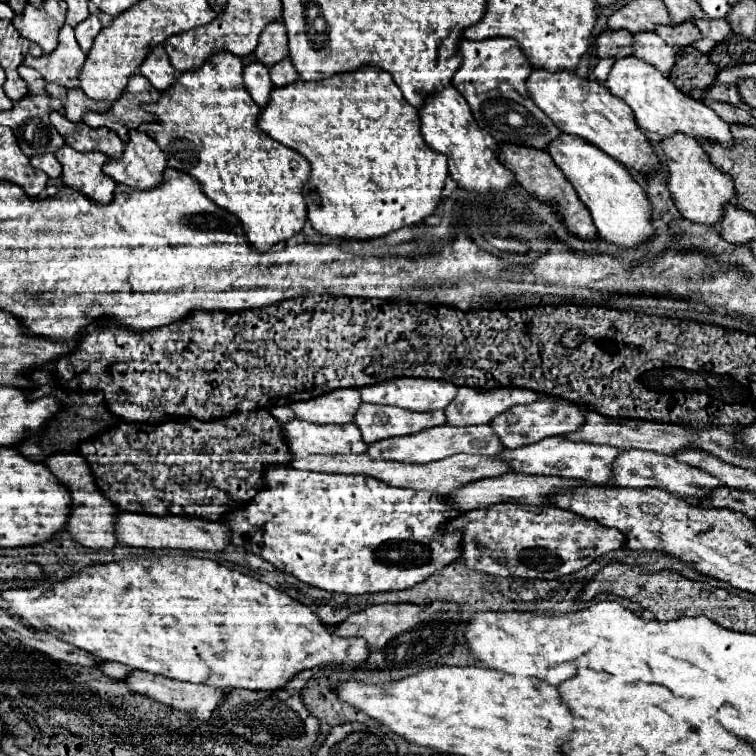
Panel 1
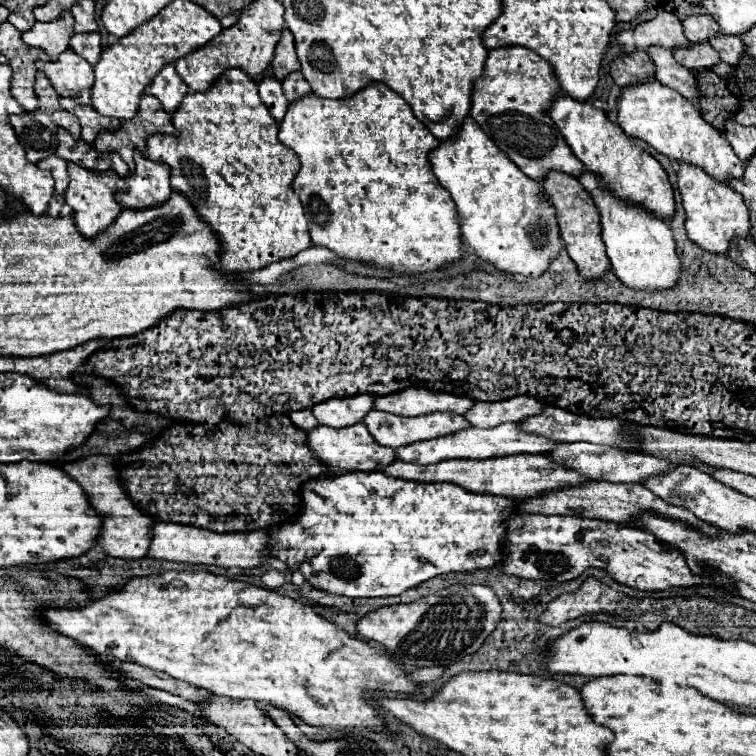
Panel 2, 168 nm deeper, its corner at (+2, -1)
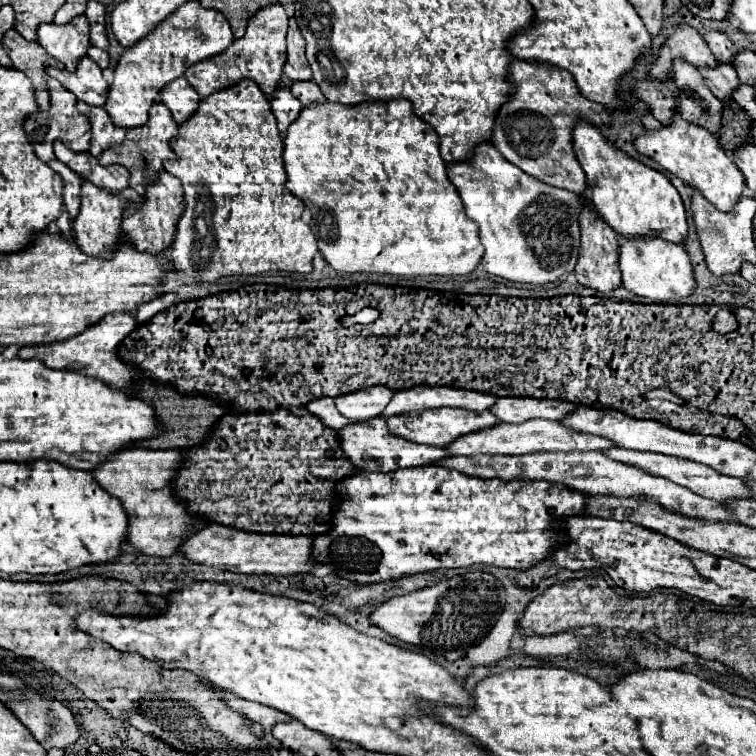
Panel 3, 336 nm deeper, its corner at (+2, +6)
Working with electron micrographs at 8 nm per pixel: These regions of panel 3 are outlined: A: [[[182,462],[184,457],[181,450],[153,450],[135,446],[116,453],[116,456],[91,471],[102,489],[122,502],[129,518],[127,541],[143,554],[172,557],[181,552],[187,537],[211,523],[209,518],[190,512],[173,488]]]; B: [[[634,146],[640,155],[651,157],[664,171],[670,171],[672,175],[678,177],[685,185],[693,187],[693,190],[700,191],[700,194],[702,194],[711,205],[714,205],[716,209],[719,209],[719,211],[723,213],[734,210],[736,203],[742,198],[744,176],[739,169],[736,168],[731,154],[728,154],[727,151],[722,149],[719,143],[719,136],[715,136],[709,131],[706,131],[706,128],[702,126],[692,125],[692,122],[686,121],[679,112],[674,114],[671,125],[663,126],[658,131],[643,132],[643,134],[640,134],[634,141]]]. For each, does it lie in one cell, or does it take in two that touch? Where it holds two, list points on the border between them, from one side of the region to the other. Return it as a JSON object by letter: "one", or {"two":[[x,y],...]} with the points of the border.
{"A":"one","B":"one"}

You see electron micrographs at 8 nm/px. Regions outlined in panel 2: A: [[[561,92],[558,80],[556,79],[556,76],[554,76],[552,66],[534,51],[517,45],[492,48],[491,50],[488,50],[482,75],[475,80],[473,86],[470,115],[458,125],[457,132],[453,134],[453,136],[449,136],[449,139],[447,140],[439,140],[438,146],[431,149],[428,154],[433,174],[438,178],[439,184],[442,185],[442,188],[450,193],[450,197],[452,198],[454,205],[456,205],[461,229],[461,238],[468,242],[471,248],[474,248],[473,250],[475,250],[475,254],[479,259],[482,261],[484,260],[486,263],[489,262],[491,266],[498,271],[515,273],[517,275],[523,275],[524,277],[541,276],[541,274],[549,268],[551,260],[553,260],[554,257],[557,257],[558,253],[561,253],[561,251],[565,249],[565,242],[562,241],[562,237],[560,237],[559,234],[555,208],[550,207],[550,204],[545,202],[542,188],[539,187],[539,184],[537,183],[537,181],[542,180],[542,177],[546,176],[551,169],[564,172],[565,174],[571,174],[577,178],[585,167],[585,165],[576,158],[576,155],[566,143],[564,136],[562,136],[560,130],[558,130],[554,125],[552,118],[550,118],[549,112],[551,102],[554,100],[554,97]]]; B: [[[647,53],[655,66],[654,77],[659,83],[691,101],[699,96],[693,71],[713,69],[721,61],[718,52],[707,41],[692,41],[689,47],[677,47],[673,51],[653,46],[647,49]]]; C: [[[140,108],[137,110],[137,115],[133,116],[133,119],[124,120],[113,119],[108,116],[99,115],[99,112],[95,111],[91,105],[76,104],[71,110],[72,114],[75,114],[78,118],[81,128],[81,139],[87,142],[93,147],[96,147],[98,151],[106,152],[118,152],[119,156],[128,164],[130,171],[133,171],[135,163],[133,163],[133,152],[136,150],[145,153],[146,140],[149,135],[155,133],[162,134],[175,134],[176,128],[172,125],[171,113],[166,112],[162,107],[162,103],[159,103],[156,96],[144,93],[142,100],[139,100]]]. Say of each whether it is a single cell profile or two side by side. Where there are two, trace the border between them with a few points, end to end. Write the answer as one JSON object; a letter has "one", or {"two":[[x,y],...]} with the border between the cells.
{"A":{"two":[[469,116],[517,167],[536,181]]},"B":{"two":[[672,51],[673,57],[692,71]]},"C":{"two":[[122,122],[115,130],[103,130],[94,139],[93,144]]}}

